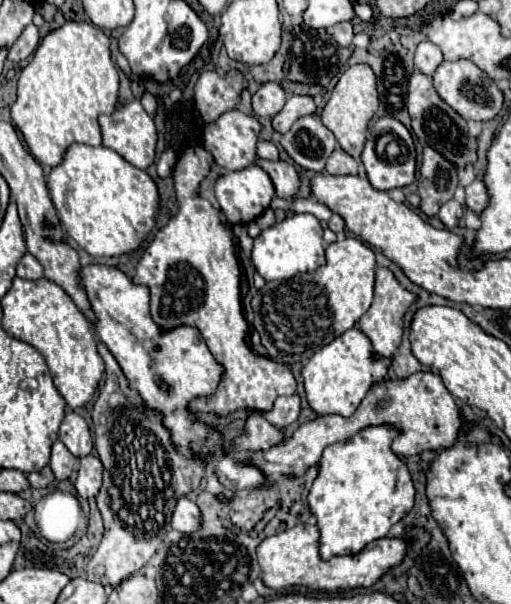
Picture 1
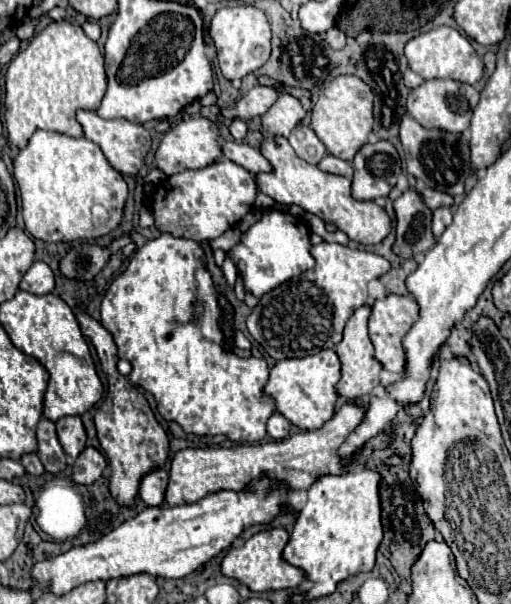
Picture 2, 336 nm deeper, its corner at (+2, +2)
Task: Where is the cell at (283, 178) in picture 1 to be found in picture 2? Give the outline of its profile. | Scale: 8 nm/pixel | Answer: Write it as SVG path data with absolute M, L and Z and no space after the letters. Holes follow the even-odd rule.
M220 141L220 149L222 149L222 157L228 161L234 161L236 165L248 169L250 173L260 173L260 171L268 171L270 165L268 161L262 157L262 153L246 143L238 143L238 141Z

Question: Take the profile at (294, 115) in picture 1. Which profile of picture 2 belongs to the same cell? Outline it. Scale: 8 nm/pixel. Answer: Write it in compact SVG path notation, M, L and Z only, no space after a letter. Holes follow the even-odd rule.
M282 93L262 117L262 127L272 135L288 137L290 131L304 119L304 115L306 111L302 109L300 101L288 93Z

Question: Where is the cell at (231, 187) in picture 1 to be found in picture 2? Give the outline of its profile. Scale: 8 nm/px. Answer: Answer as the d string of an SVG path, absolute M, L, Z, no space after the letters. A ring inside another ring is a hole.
M220 159L210 163L208 167L182 171L168 177L154 195L154 225L160 233L170 233L174 237L212 241L220 237L226 229L234 227L254 207L256 193L258 187L250 171L228 159Z

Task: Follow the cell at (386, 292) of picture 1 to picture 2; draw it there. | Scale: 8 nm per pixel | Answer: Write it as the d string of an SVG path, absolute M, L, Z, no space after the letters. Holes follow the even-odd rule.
M360 307L344 327L344 339L334 347L342 363L342 379L336 383L338 397L354 401L358 397L370 395L370 391L380 383L380 363L372 357L372 341L368 337L368 313L370 307Z

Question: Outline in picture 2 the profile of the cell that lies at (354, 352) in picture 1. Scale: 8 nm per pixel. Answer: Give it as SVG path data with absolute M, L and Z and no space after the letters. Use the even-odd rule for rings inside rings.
M324 349L304 359L284 359L270 369L264 393L276 403L276 413L284 415L298 429L320 429L334 415L336 381L340 381L340 361L332 349Z

